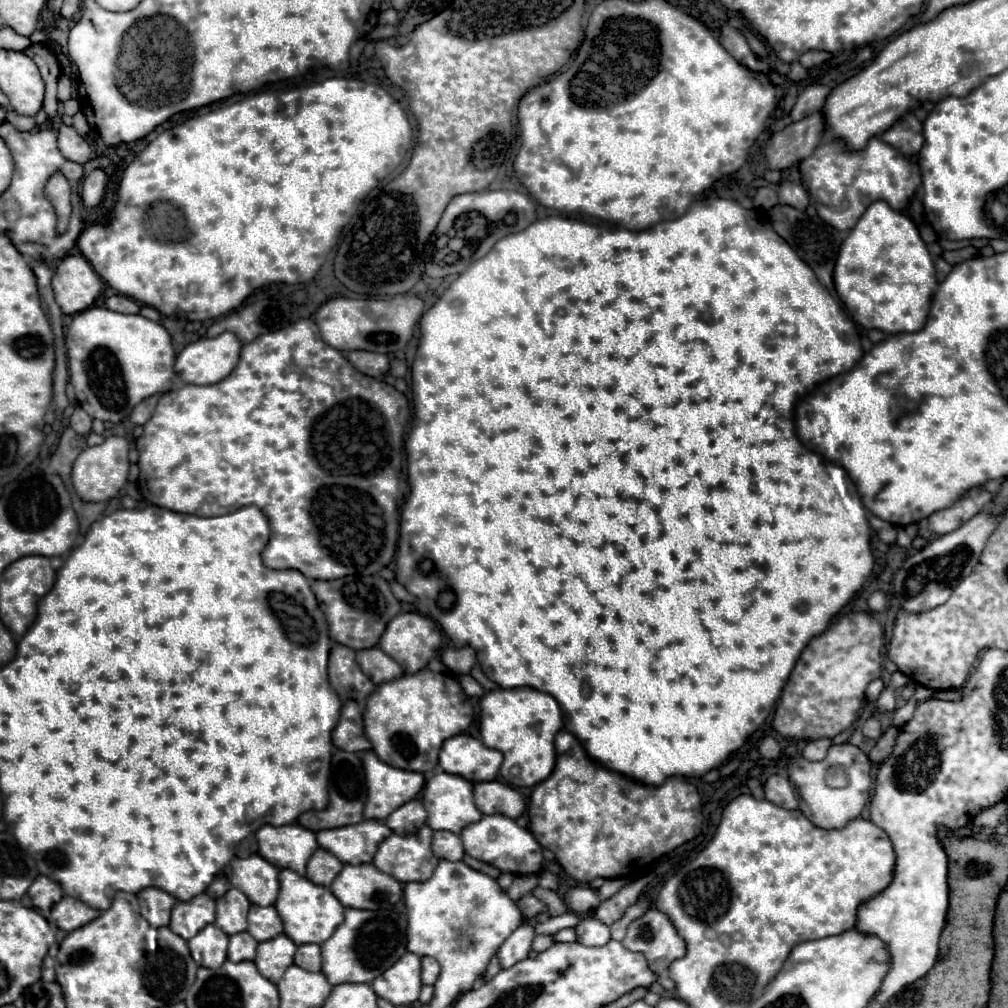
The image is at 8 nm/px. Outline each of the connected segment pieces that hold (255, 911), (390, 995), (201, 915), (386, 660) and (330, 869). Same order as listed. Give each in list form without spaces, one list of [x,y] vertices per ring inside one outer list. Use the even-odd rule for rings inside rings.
[[[252,905],[250,907],[250,913],[248,913],[248,933],[258,943],[274,939],[282,931],[284,931],[282,919],[278,917],[278,913],[276,913],[276,909],[272,905],[270,907],[260,907],[260,905]]]
[[[406,953],[402,955],[380,979],[372,983],[378,997],[390,1001],[392,1005],[412,1005],[420,995],[420,957]]]
[[[202,893],[202,895],[196,895],[192,901],[186,901],[186,903],[178,901],[172,909],[172,919],[168,927],[182,939],[190,939],[202,927],[214,923],[214,915],[216,915],[214,899]]]
[[[380,647],[358,651],[356,661],[362,667],[364,675],[368,675],[372,679],[374,685],[380,685],[380,683],[386,683],[392,679],[400,679],[400,675],[404,675],[402,667],[392,657],[384,655],[384,651],[380,651]]]
[[[316,849],[316,855],[312,855],[312,859],[308,861],[308,871],[306,877],[322,887],[330,887],[330,883],[334,881],[334,877],[340,873],[344,865],[328,851],[324,849]]]

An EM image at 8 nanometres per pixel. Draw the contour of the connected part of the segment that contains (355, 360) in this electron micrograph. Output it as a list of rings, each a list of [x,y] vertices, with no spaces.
[[[350,351],[346,353],[348,361],[364,375],[384,379],[384,375],[390,371],[390,363],[386,355],[376,355],[370,351]]]

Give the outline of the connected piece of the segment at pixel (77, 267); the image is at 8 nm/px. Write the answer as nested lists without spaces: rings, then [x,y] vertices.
[[[68,255],[56,267],[52,287],[60,309],[66,315],[74,315],[92,307],[104,287],[104,281],[82,255]]]

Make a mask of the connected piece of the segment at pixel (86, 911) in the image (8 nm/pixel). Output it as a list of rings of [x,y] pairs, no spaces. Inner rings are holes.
[[[64,895],[62,901],[52,907],[52,917],[62,931],[74,931],[74,929],[90,923],[98,915],[100,915],[100,911],[96,911],[96,909],[88,907],[86,903],[82,903],[80,899],[74,899],[68,895]]]

